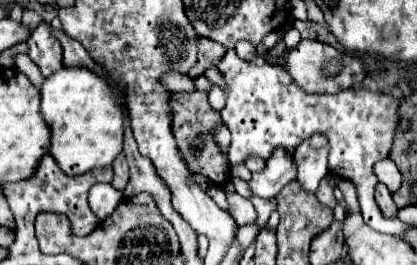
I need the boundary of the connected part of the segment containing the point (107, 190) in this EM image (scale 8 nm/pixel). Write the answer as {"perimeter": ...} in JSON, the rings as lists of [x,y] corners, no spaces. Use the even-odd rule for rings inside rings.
{"perimeter":[[[97,183],[89,191],[89,207],[99,217],[99,221],[105,221],[117,209],[121,199],[123,193],[109,183]]]}

